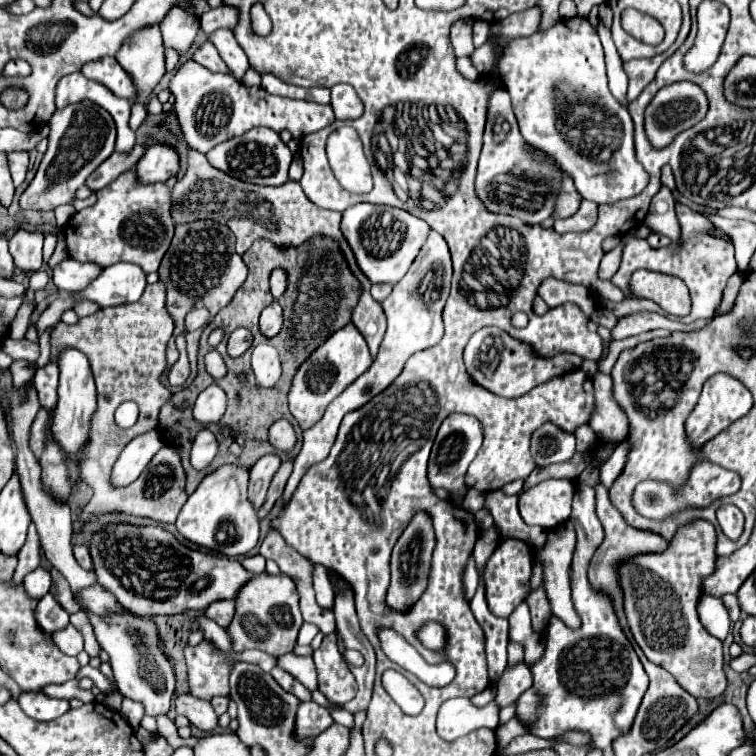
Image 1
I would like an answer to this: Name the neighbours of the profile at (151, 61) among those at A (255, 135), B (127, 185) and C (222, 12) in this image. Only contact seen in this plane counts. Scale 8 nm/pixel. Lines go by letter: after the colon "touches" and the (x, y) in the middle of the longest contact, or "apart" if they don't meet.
A: apart
B: apart
C: apart

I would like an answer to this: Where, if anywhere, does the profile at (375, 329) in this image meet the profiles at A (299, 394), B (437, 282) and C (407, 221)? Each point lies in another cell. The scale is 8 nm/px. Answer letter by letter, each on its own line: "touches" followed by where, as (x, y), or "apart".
A: touches (364, 340)
B: touches (384, 331)
C: touches (367, 278)

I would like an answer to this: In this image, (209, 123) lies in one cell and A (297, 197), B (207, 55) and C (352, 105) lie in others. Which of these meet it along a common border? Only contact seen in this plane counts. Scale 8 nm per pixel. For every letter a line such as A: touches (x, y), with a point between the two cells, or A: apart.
A: touches (198, 151)
B: touches (208, 68)
C: touches (333, 111)

